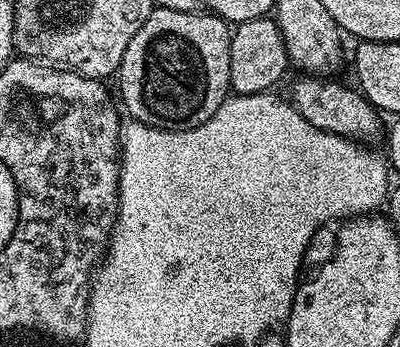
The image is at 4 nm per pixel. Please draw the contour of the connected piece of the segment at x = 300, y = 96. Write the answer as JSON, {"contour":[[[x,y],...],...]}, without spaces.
{"contour":[[[318,76],[298,77],[290,86],[288,101],[296,112],[300,112],[300,116],[304,116],[304,120],[308,120],[308,124],[329,134],[340,134],[355,140],[374,138],[381,130],[383,133],[383,115],[353,85],[350,87],[341,86],[338,82],[321,82],[324,80]]]}

